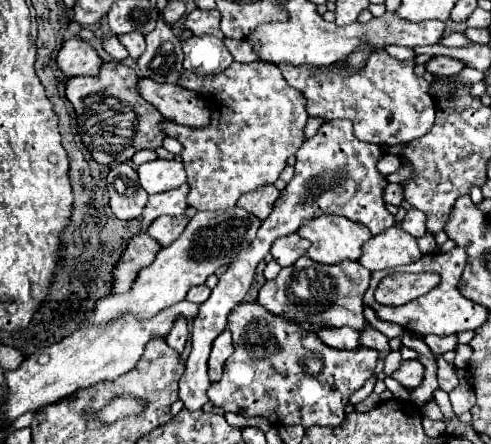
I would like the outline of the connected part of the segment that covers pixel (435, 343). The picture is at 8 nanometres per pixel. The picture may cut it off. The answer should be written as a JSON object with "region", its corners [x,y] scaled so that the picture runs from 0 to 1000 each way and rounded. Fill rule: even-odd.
{"region":[[[876,752],[876,757],[864,761],[864,770],[872,775],[872,784],[876,784],[888,802],[896,802],[896,797],[904,797],[904,793],[912,793],[912,788],[925,788],[929,775],[933,775],[933,766],[929,766],[925,752],[921,752],[921,757],[884,757],[884,752]]]}

